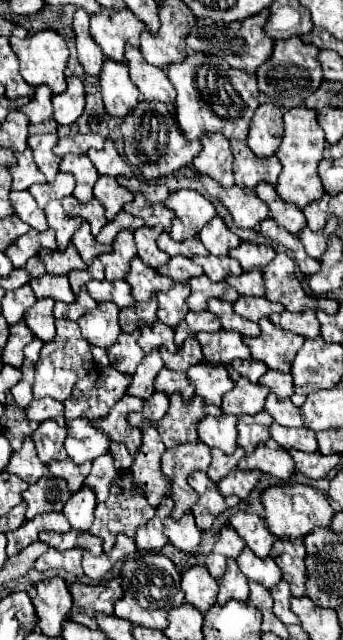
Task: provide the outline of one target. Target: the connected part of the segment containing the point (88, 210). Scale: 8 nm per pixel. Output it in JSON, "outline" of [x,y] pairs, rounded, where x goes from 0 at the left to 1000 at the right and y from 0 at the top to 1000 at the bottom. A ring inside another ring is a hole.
{"outline":[[[187,309],[178,313],[178,319],[198,336],[210,338],[213,334],[216,338],[239,339],[245,345],[257,345],[262,355],[268,355],[268,367],[280,367],[315,348],[309,339],[303,339],[297,320],[280,311],[254,319],[233,319],[227,316],[198,317],[195,311]]]}

